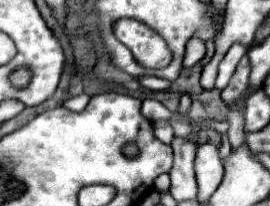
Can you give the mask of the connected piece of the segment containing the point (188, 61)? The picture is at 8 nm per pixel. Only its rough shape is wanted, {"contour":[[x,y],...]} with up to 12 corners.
{"contour":[[192,37],[186,45],[184,69],[192,69],[204,55],[204,43]]}

